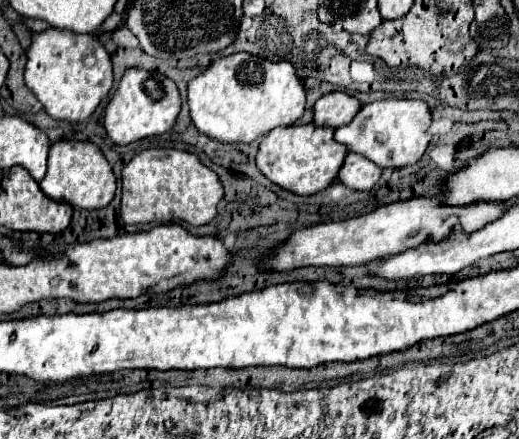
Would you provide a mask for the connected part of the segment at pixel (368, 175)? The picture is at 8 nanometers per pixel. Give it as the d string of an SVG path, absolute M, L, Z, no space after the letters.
M349 153L339 171L339 181L349 189L369 191L379 181L381 171L383 171L381 167L377 167L373 161L365 159L363 155Z

